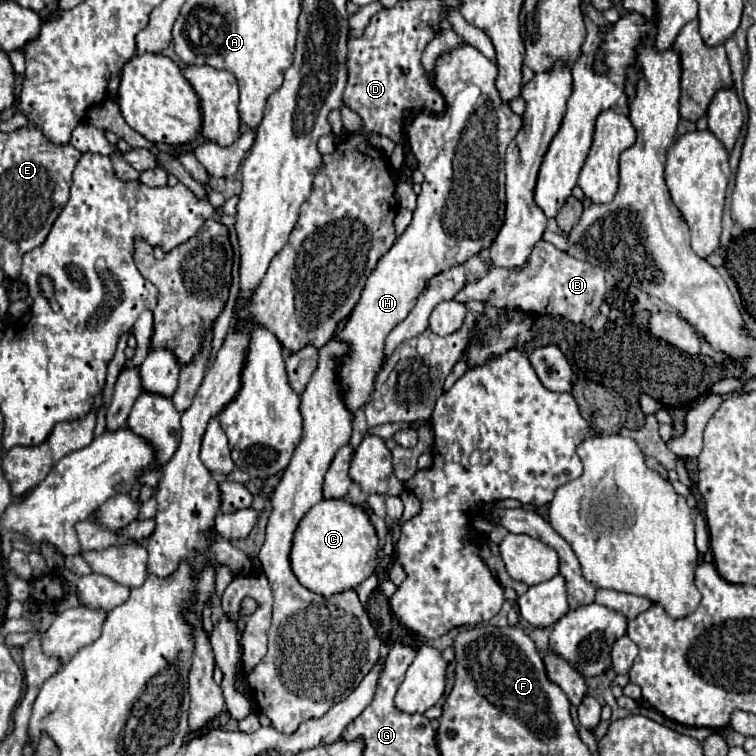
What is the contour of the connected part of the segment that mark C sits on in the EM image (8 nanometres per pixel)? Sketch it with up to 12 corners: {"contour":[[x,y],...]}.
{"contour":[[322,499],[298,523],[290,569],[330,597],[374,573],[362,509]]}

